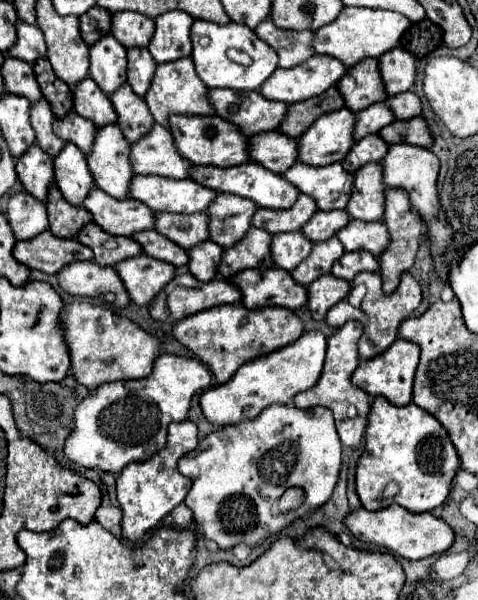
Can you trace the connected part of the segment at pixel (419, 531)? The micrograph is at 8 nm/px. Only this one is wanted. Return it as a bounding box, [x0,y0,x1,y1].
[344,505,454,561]

